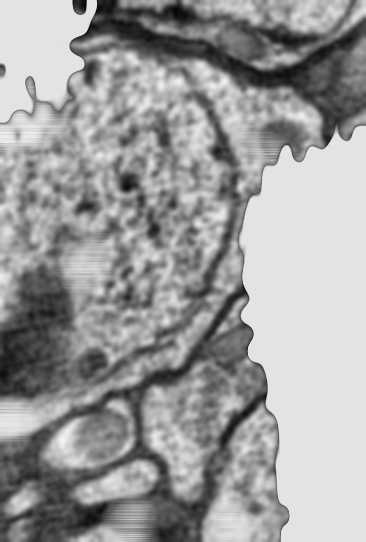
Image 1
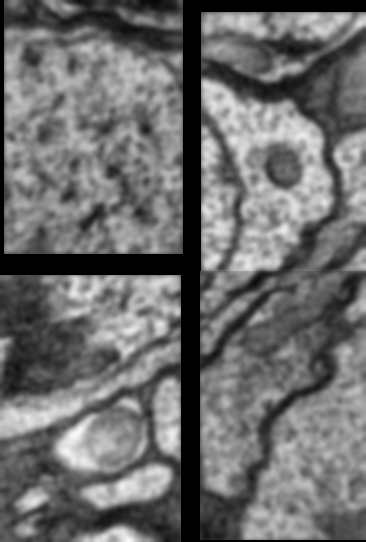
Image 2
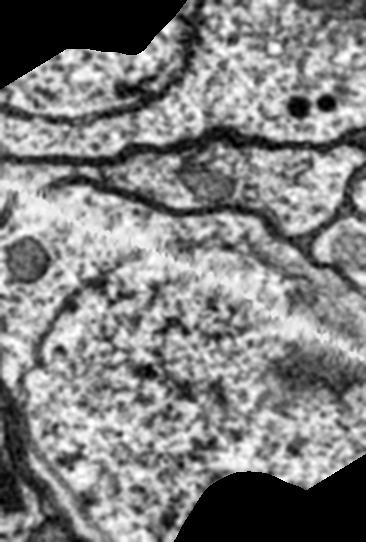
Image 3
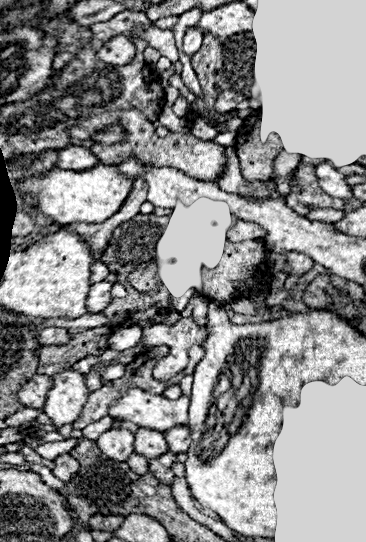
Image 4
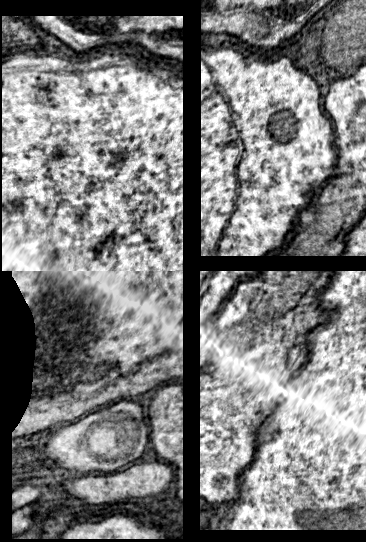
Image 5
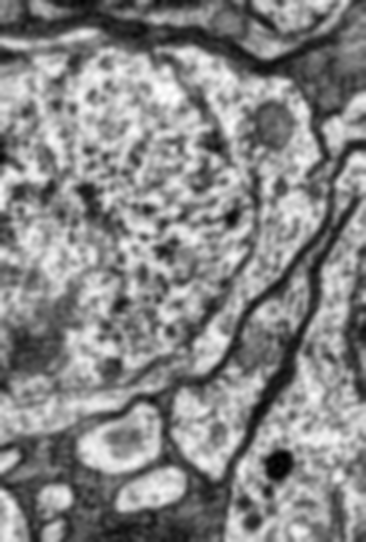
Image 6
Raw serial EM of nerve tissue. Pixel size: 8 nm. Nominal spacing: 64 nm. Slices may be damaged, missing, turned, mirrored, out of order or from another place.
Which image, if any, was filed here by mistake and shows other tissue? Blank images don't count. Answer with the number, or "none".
4

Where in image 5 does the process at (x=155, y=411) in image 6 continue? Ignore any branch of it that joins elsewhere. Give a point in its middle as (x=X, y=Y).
(x=105, y=442)

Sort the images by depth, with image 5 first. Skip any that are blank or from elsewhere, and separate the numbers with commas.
5, 2, 1, 3, 6

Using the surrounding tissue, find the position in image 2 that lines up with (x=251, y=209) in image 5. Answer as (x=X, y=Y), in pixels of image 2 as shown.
(x=251, y=247)

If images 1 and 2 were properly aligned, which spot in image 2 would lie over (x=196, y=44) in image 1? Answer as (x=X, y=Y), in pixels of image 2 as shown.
(x=178, y=34)

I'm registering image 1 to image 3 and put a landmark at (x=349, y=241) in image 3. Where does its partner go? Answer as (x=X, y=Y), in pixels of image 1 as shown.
(x=115, y=433)

